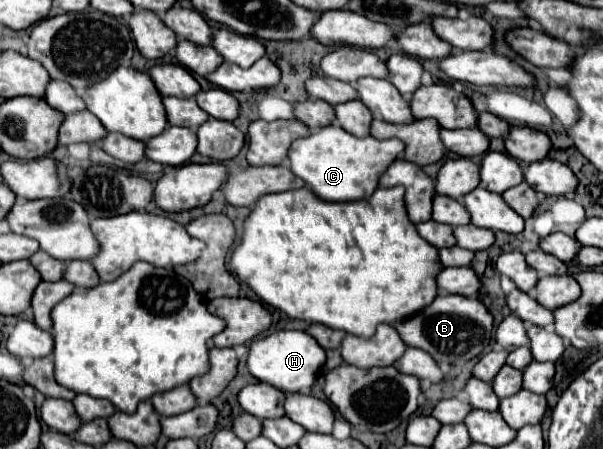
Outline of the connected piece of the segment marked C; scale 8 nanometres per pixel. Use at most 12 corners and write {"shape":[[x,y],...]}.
{"shape":[[330,124],[290,146],[316,196],[366,200],[402,140]]}

